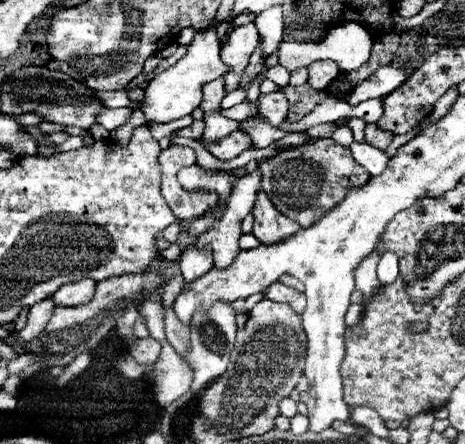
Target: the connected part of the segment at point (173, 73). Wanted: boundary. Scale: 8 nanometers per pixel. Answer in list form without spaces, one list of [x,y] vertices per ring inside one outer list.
[[[216,25],[204,33],[196,33],[188,45],[186,55],[174,67],[154,75],[148,81],[144,89],[144,97],[140,101],[140,111],[146,117],[146,125],[148,123],[170,123],[174,119],[190,115],[200,105],[200,87],[224,75],[226,71],[228,67],[220,59],[220,41],[216,34]]]

